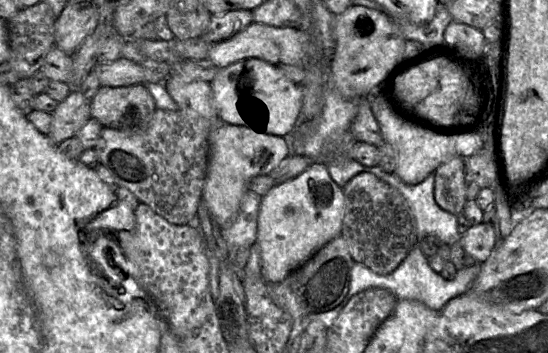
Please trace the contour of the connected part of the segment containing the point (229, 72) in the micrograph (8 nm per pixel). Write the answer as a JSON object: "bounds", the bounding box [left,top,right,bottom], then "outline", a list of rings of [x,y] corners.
{"bounds":[210,58,303,137],"outline":[[[249,58],[220,68],[210,83],[219,119],[258,133],[289,137],[297,127],[303,103],[301,86],[293,83],[278,67]]]}

